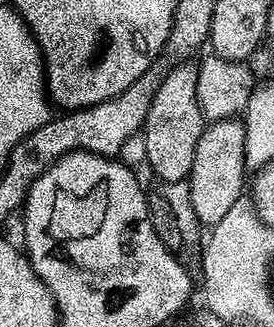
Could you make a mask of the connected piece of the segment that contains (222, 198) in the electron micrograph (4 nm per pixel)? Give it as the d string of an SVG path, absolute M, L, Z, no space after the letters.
M229 119L209 124L205 128L203 135L198 139L198 151L194 151L194 167L187 180L190 203L204 227L217 225L245 192L245 159L246 131L243 120Z

